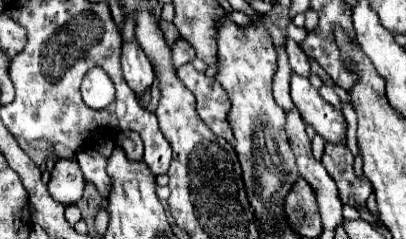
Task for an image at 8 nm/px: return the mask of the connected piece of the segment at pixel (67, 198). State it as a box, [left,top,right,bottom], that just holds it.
[48,158,84,204]

